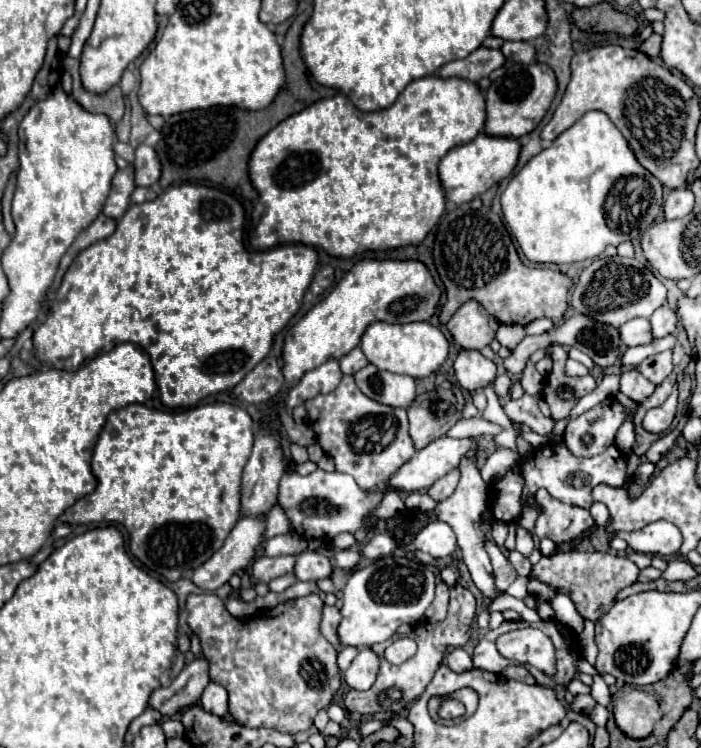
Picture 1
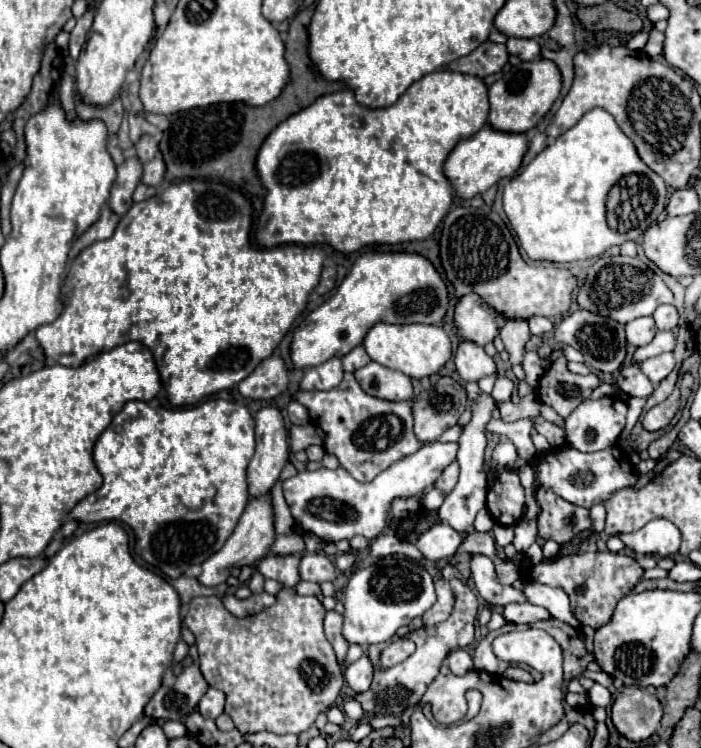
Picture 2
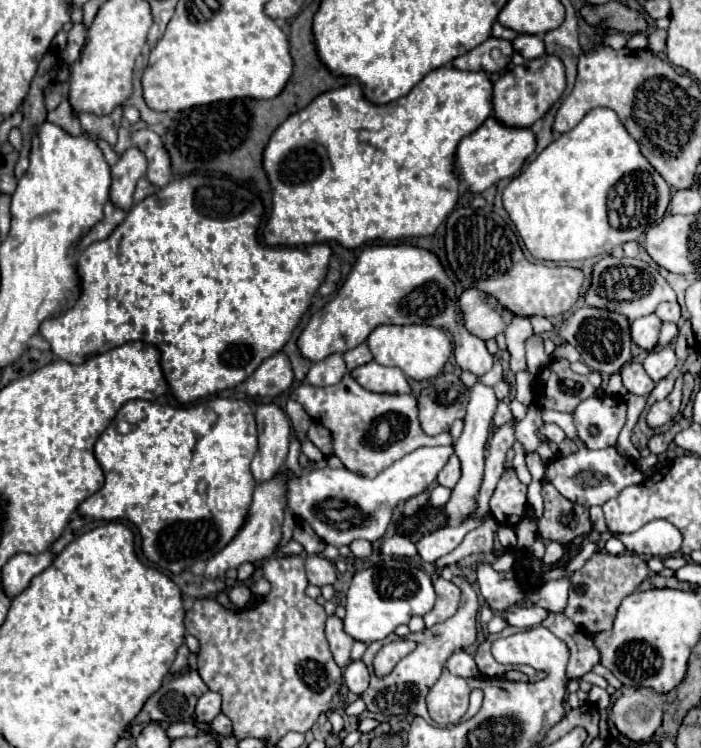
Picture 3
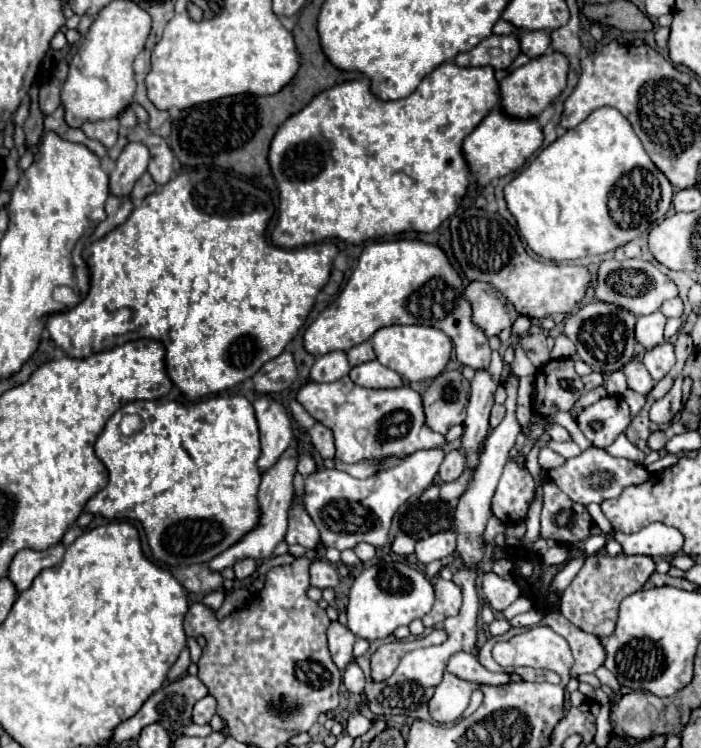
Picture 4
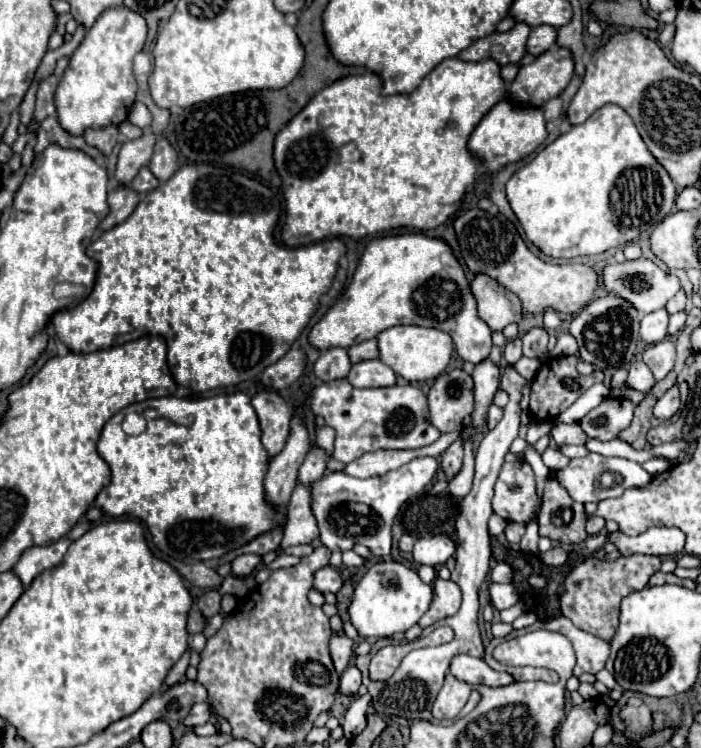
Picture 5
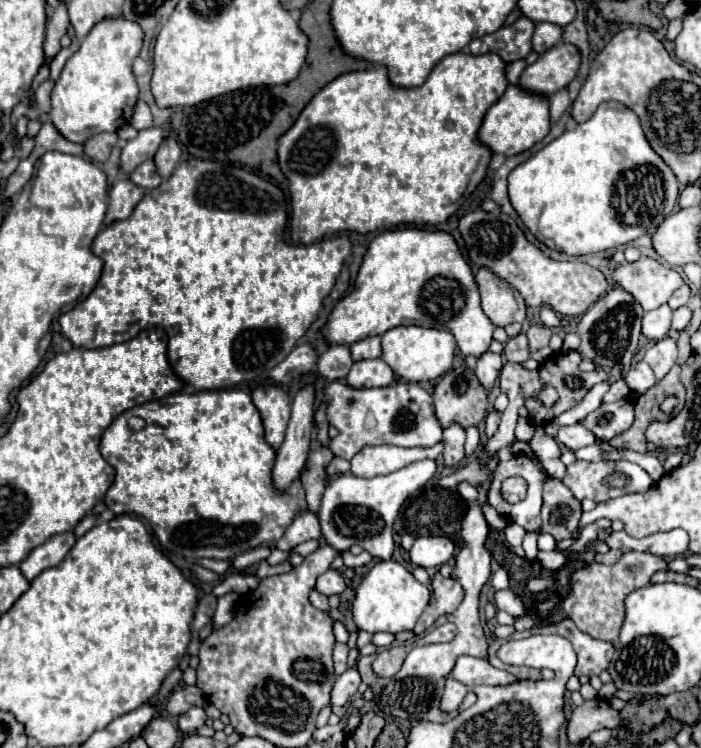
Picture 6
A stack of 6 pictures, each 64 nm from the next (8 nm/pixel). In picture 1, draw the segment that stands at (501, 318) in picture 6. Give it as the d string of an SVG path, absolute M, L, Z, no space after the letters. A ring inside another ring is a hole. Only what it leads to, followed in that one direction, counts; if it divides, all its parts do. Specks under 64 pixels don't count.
M474 300L462 304L446 326L460 350L482 350L494 340L490 316Z

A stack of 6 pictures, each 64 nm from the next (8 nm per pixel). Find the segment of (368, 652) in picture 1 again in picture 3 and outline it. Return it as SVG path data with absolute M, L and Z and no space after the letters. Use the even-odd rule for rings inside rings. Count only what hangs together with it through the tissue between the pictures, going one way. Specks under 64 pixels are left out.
M362 660L350 662L344 670L344 682L350 688L350 692L354 694L362 694L368 688L368 680L370 680L370 672L366 668L366 664Z

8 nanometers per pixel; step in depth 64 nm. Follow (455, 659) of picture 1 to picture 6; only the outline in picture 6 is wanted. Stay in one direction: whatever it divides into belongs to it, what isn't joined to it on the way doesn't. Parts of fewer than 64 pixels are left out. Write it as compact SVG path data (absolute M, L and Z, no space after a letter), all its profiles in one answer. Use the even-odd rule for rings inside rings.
M460 656L460 660L456 660L454 664L452 678L466 686L476 686L476 684L506 686L516 680L510 672L496 670L494 666L490 666L486 658L474 658L474 656Z

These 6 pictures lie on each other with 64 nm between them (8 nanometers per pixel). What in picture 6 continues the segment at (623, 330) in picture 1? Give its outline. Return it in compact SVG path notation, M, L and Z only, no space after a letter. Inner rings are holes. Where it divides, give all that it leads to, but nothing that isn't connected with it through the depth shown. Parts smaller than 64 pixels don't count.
M662 304L656 310L650 310L642 318L642 334L648 340L662 340L668 336L670 330L670 320L672 320L672 310L668 304Z

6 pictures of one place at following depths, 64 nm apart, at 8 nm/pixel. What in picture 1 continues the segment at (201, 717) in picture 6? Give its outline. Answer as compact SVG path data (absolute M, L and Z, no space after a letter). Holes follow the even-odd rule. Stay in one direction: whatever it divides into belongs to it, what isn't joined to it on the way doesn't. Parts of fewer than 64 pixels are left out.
M210 682L202 692L200 704L204 706L206 712L218 714L218 716L228 714L228 692L226 692L226 688L216 684L216 682Z

